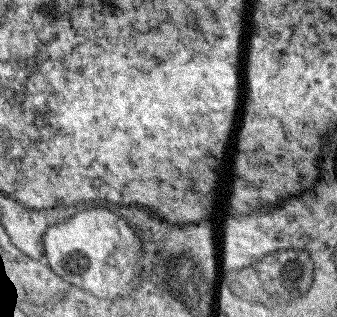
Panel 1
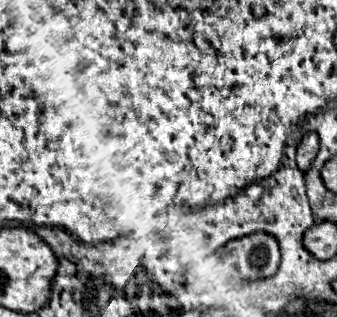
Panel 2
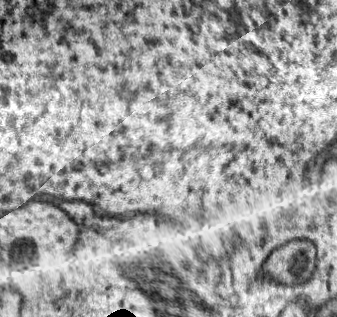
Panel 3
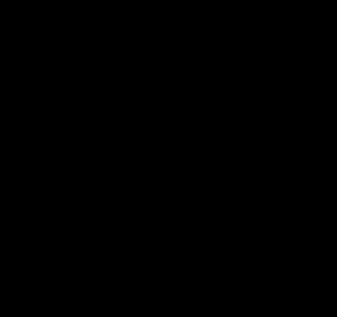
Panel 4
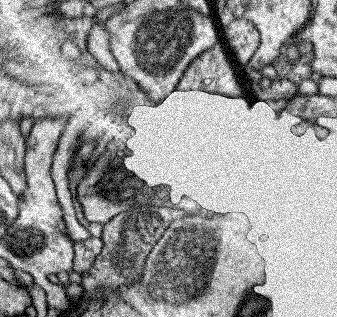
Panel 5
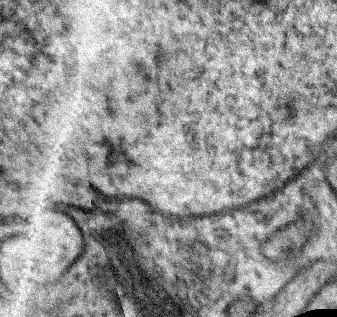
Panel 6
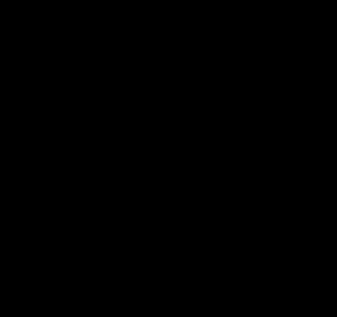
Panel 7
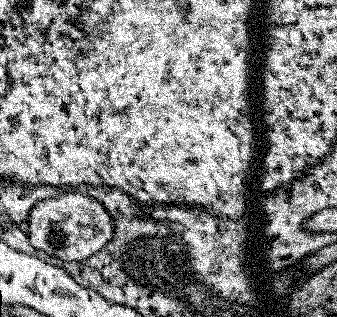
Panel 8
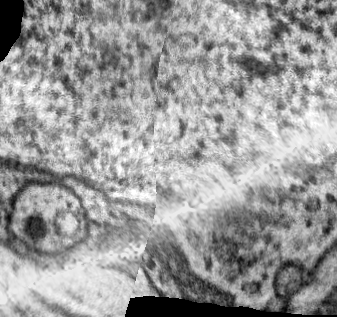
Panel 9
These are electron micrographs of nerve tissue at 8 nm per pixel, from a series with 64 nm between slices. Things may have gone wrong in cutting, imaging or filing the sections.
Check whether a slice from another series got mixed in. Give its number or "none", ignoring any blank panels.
5

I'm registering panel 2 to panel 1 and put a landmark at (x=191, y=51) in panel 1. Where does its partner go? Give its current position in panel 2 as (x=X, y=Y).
(x=107, y=60)

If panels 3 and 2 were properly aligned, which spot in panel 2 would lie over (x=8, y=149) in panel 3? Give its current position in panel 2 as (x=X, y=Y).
(x=4, y=157)

